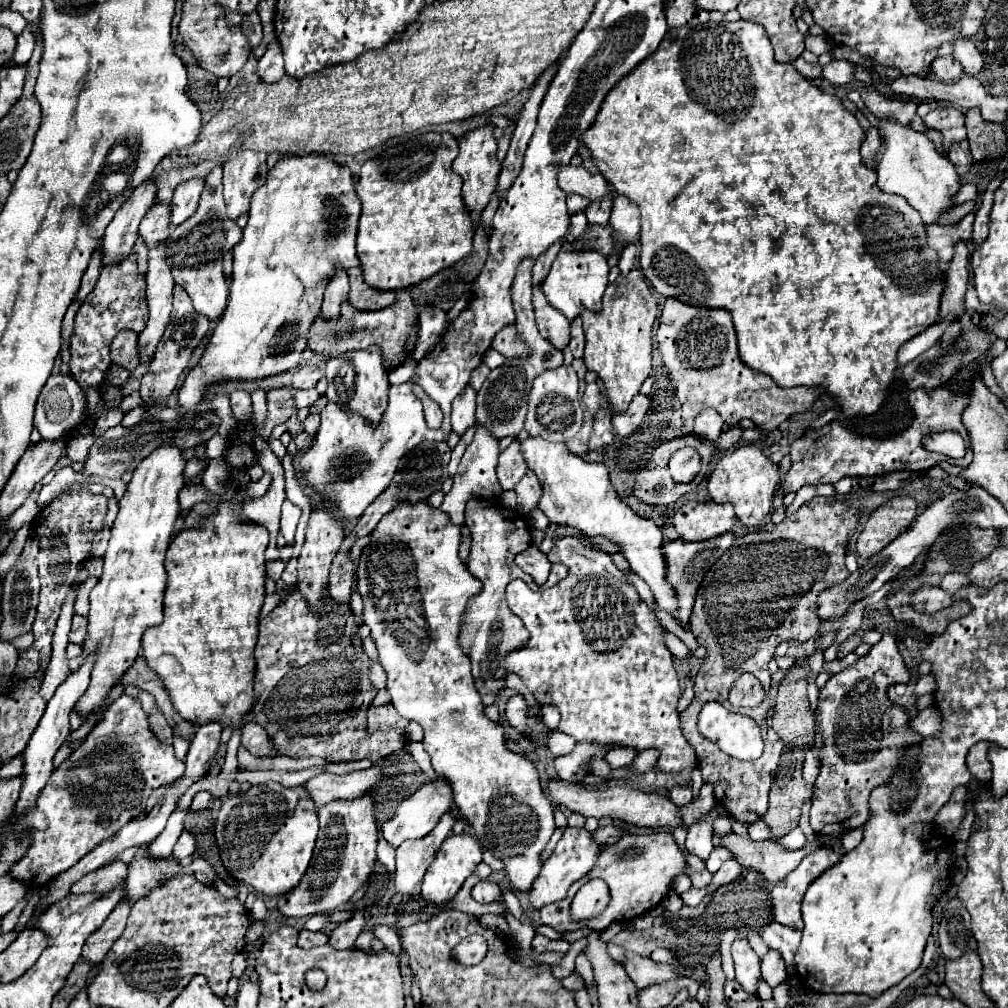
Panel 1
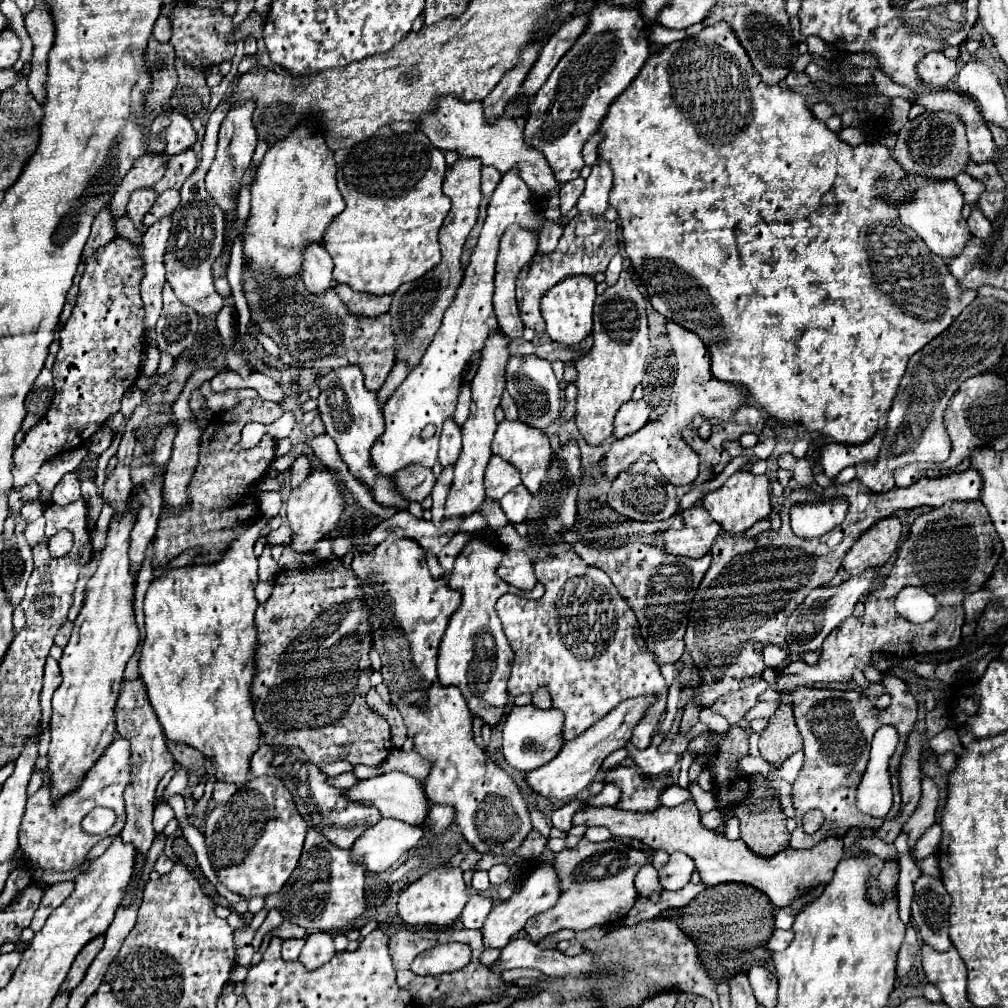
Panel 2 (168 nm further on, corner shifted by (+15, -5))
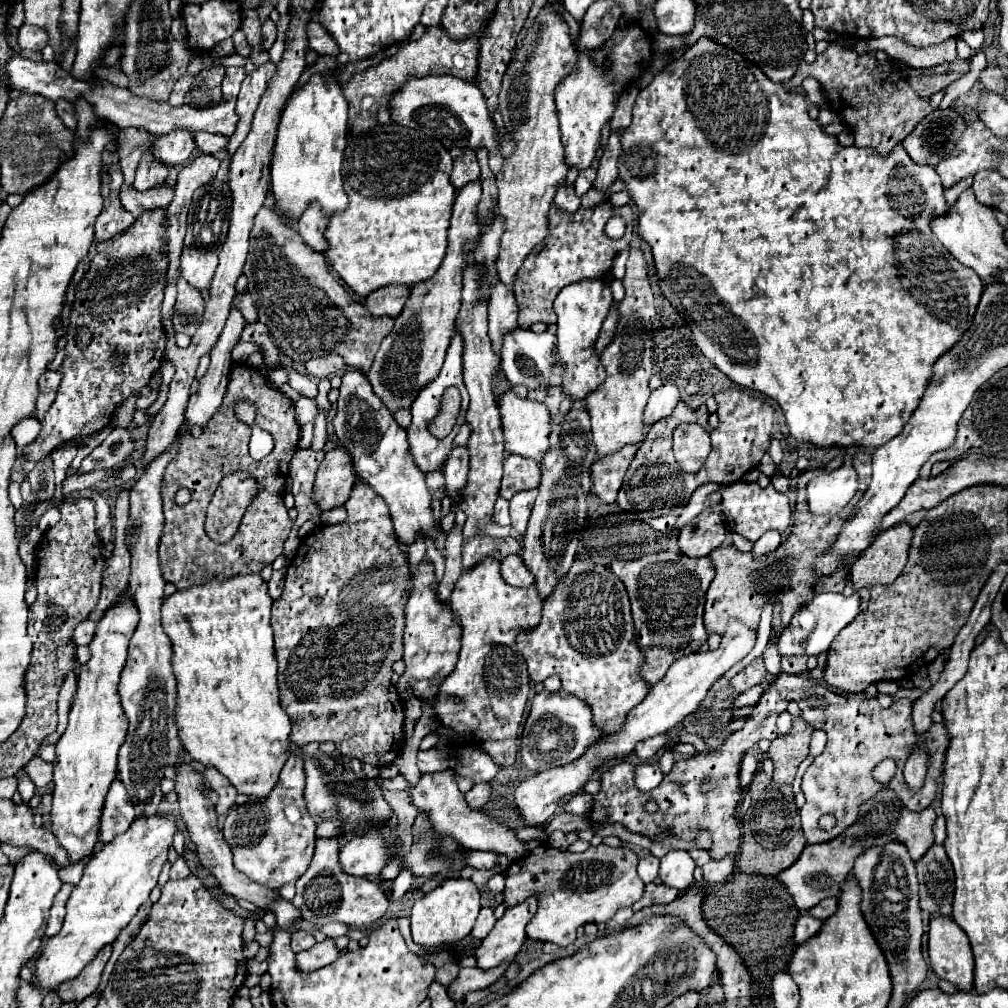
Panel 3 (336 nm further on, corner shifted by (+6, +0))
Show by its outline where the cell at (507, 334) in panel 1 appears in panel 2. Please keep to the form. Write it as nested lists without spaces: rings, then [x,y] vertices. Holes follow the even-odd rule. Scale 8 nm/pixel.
[[[538,335],[532,339],[532,341],[526,341],[526,339],[518,339],[518,341],[510,341],[510,353],[516,355],[516,353],[534,353],[534,355],[540,355],[542,359],[548,359],[548,361],[562,361],[562,363],[568,363],[568,361],[576,361],[582,353],[586,353],[590,347],[592,347],[592,335],[588,335],[582,343],[578,345],[572,345],[572,347],[564,347],[562,343],[556,343],[552,341],[548,335],[538,339]]]

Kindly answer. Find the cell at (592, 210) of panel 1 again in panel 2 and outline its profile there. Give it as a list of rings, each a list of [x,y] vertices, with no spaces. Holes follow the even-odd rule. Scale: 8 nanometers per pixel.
[[[598,159],[596,165],[592,165],[592,173],[590,177],[586,179],[586,189],[584,193],[580,195],[578,199],[578,211],[592,211],[594,215],[604,215],[606,207],[608,207],[608,193],[610,193],[610,187],[612,187],[612,169],[606,161]]]

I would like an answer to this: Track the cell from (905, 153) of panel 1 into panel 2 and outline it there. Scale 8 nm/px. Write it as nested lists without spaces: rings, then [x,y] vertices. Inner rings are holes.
[[[908,175],[906,185],[912,185],[916,191],[910,201],[896,203],[902,223],[906,227],[914,229],[924,239],[924,243],[928,245],[928,249],[932,253],[936,253],[944,259],[958,257],[972,237],[968,223],[962,217],[962,209],[964,209],[962,191],[956,187],[954,181],[952,183],[932,183],[932,181],[922,179],[920,175]]]

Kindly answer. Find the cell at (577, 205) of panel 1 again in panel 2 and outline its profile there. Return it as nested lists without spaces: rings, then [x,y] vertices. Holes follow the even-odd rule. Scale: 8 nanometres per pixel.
[[[582,177],[560,187],[560,209],[562,209],[562,213],[568,213],[576,205],[582,191],[584,191],[584,179]]]

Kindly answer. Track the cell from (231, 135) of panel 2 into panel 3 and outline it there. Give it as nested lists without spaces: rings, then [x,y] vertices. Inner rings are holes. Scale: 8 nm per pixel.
[[[265,64],[257,70],[253,70],[253,74],[249,74],[245,80],[243,80],[243,86],[241,86],[241,92],[239,92],[239,100],[237,100],[237,116],[239,116],[239,122],[237,122],[237,130],[235,134],[229,138],[229,146],[225,150],[227,156],[233,156],[235,150],[241,146],[241,142],[245,140],[247,132],[251,130],[251,122],[253,122],[253,116],[255,116],[255,110],[261,102],[261,96],[265,94],[267,90],[267,84],[271,82],[275,74],[275,64]]]

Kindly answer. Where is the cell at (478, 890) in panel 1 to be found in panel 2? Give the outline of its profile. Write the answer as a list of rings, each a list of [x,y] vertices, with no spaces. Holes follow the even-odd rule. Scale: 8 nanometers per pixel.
[[[472,893],[464,911],[462,911],[462,925],[466,929],[482,929],[486,915],[492,909],[492,899],[488,895],[480,895],[480,893]]]

